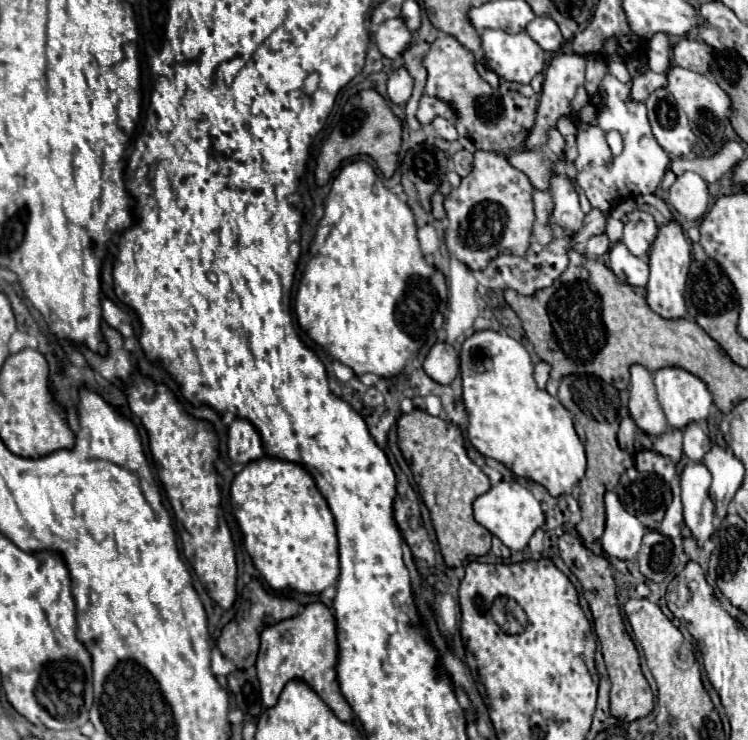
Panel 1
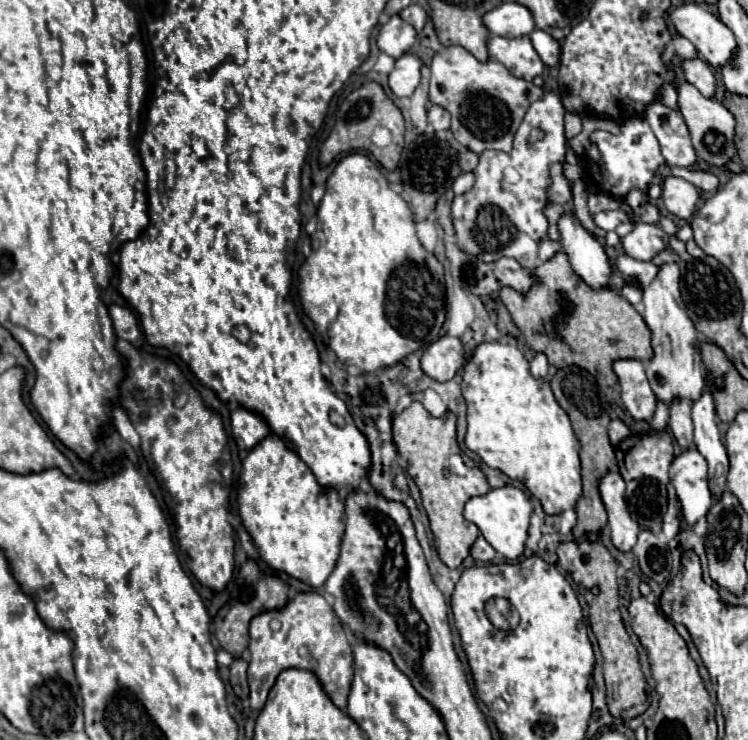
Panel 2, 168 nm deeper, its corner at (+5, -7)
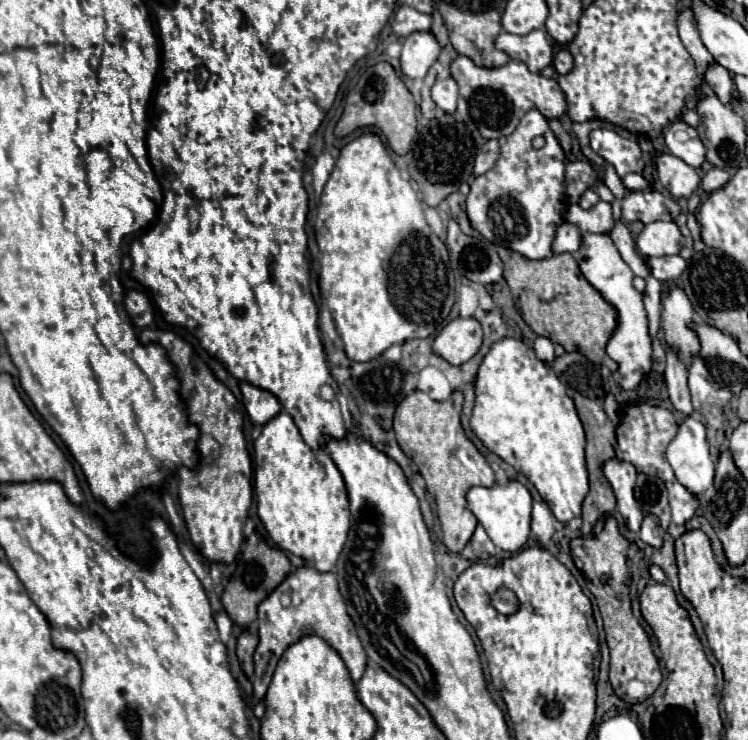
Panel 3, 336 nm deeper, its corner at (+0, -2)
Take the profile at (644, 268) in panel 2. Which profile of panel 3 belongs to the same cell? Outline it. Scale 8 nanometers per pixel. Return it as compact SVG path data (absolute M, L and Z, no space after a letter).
M671 255L671 257L649 257L645 263L651 269L651 275L655 279L659 279L661 283L677 279L683 273L683 269L687 267L685 259L681 259L679 255Z

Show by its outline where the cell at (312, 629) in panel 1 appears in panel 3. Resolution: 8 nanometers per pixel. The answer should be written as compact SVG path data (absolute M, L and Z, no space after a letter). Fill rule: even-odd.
M311 567L295 569L261 605L259 605L259 617L257 617L257 633L259 633L259 645L255 651L255 675L253 675L253 691L257 699L263 699L267 693L267 687L271 683L273 671L277 667L277 661L285 653L285 649L299 639L307 635L319 635L325 639L343 659L351 681L357 683L367 667L367 655L363 651L363 645L359 643L355 625L351 623L343 597L337 587L337 575L335 573L319 573ZM291 593L291 605L281 605L281 595Z

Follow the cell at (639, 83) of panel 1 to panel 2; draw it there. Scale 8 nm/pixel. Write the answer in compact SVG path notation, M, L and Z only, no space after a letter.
M666 84L662 90L660 90L660 98L658 98L662 104L666 104L668 108L676 108L678 106L678 94L676 94L676 88Z

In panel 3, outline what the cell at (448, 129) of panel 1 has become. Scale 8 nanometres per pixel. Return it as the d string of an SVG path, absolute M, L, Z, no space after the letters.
M447 77L443 81L435 81L435 85L431 89L431 97L441 111L455 113L455 109L457 109L457 87L455 87L455 81L451 77Z

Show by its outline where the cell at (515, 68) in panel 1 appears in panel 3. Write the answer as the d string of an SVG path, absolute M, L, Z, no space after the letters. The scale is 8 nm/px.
M501 31L495 39L495 47L505 51L511 59L523 61L531 73L541 73L541 69L553 61L553 47L543 31L531 31L527 35Z

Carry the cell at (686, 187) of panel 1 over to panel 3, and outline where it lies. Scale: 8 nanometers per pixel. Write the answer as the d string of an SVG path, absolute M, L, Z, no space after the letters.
M661 153L657 157L657 173L663 187L675 199L689 199L701 183L701 177L693 167L689 167L685 161L669 153Z

